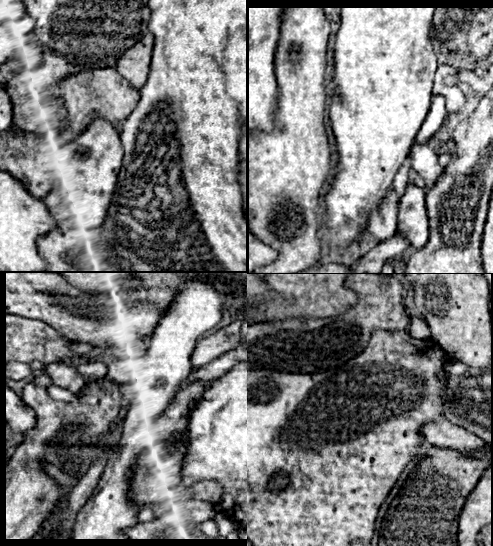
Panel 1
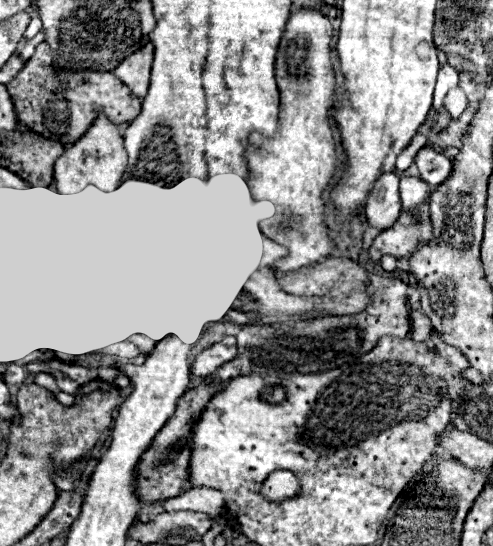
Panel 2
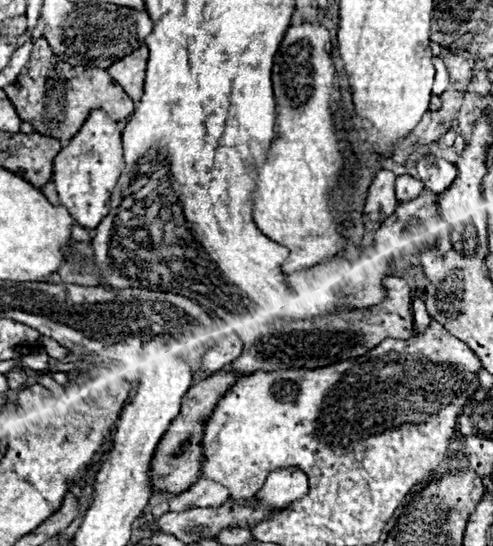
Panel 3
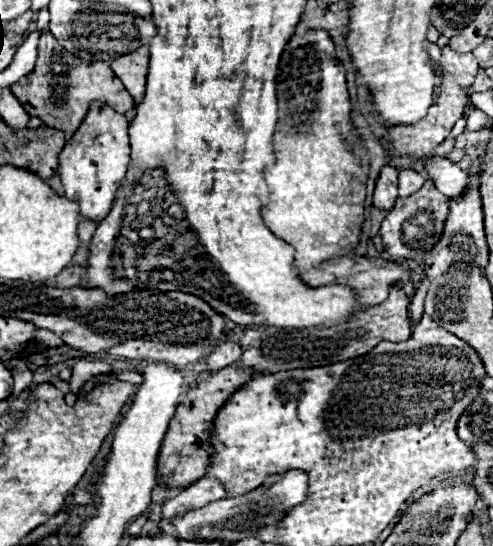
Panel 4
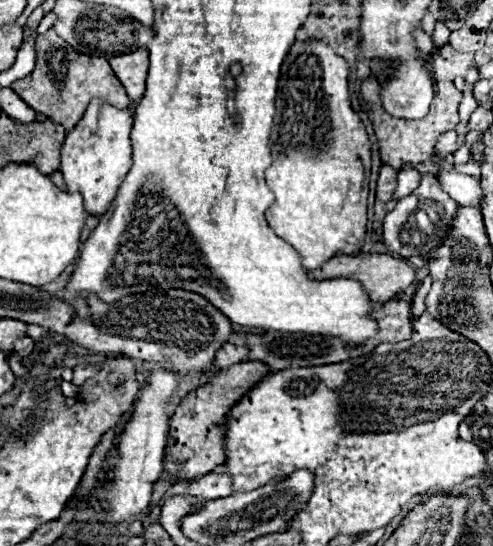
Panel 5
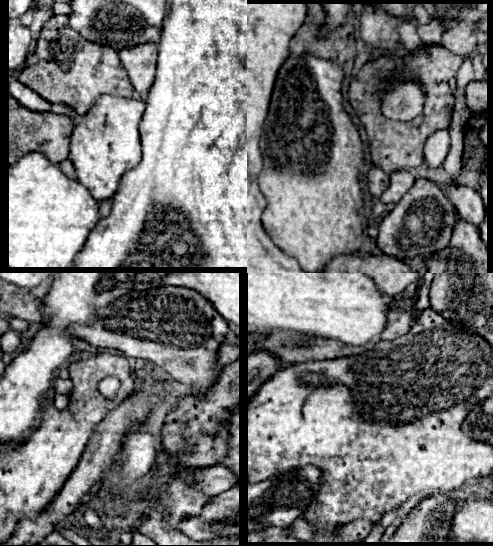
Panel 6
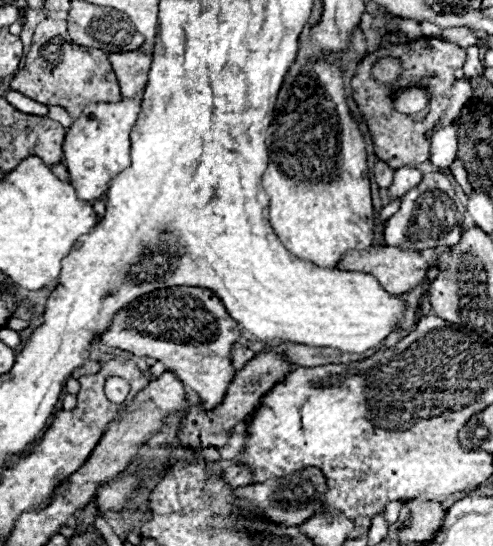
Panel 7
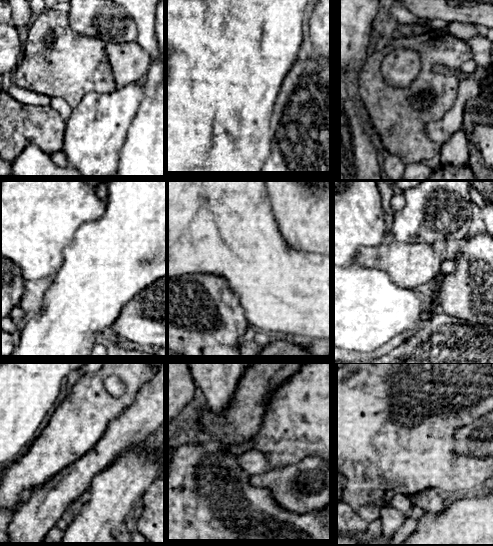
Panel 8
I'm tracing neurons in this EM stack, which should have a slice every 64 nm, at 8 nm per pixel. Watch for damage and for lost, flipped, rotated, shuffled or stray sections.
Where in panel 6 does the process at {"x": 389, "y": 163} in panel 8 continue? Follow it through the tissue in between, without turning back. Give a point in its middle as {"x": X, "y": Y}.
{"x": 378, "y": 180}

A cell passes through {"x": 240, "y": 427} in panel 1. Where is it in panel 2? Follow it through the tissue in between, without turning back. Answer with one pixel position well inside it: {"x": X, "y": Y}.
{"x": 354, "y": 437}

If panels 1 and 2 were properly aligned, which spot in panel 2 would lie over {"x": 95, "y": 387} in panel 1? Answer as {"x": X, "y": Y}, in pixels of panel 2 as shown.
{"x": 88, "y": 390}

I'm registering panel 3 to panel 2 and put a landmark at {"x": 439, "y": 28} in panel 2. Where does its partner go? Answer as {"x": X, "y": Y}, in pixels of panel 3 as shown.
{"x": 435, "y": 30}

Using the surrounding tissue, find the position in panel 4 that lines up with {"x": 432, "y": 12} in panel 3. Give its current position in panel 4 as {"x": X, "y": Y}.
{"x": 436, "y": 10}

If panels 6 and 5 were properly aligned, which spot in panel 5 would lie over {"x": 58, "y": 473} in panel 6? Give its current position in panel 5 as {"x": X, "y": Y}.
{"x": 66, "y": 475}

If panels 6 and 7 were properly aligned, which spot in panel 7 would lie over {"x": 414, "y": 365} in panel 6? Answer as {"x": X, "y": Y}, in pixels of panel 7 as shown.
{"x": 413, "y": 370}

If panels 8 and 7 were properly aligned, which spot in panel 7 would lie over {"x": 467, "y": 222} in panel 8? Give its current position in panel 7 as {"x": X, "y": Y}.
{"x": 461, "y": 224}

